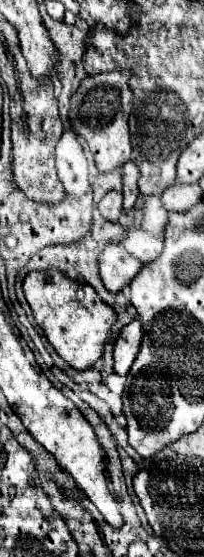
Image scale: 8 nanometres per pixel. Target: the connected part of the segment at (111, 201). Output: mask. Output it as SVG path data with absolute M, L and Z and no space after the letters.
M108 191L102 201L98 203L98 211L108 221L120 221L122 217L122 193L120 191Z

